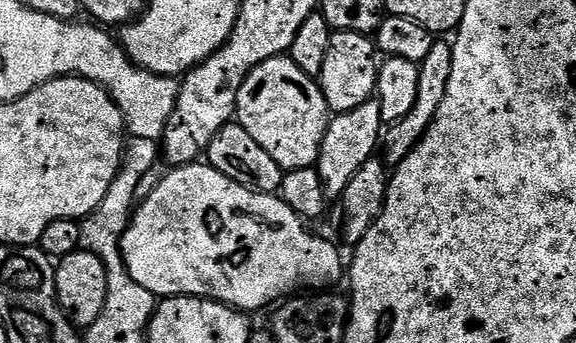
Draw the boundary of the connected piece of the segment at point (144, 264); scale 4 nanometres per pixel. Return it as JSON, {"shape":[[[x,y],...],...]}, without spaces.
{"shape":[[[196,161],[185,167],[168,170],[160,184],[153,189],[153,193],[136,206],[123,234],[121,253],[125,265],[129,269],[129,277],[133,277],[133,281],[137,281],[137,285],[149,289],[149,293],[153,293],[156,297],[192,295],[236,307],[237,310],[244,313],[256,313],[255,311],[269,306],[270,303],[278,304],[284,297],[294,296],[300,289],[335,289],[338,288],[335,286],[342,279],[344,282],[345,259],[339,256],[338,249],[329,240],[322,239],[319,235],[310,235],[306,226],[308,227],[308,224],[297,213],[293,213],[293,209],[289,209],[289,205],[285,205],[285,201],[278,194],[262,195],[256,191],[245,189],[241,185],[237,185],[237,181],[225,177],[225,173],[217,173],[217,169],[207,166],[206,162]]]}

